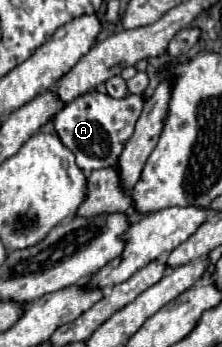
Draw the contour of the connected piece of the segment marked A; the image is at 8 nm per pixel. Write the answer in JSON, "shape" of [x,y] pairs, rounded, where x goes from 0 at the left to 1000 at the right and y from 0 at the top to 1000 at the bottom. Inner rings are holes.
{"shape":[[[396,262],[351,274],[333,291],[297,297],[243,331],[243,378],[270,406],[333,441],[342,476],[396,504],[396,493],[505,481],[559,429],[559,412],[595,389],[595,366],[631,337],[649,285],[631,274],[586,274],[559,285],[486,280],[477,268]]]}

